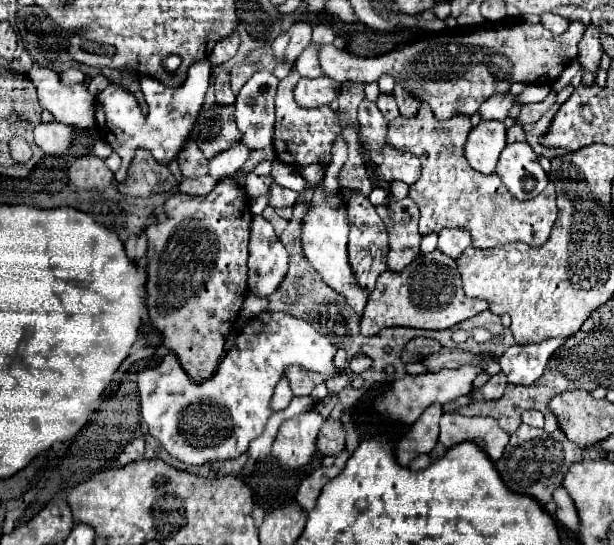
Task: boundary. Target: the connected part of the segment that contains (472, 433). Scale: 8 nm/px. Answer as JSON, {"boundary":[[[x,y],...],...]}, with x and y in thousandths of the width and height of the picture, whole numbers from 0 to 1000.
{"boundary":[[[723,758],[720,761],[720,769],[717,769],[717,813],[723,813],[726,820],[739,820],[752,809],[772,809],[779,802],[792,809],[792,831],[801,846],[814,842],[814,835],[821,831],[821,820],[827,817],[827,806],[831,806],[831,798],[801,765],[756,765],[749,758]]]}

